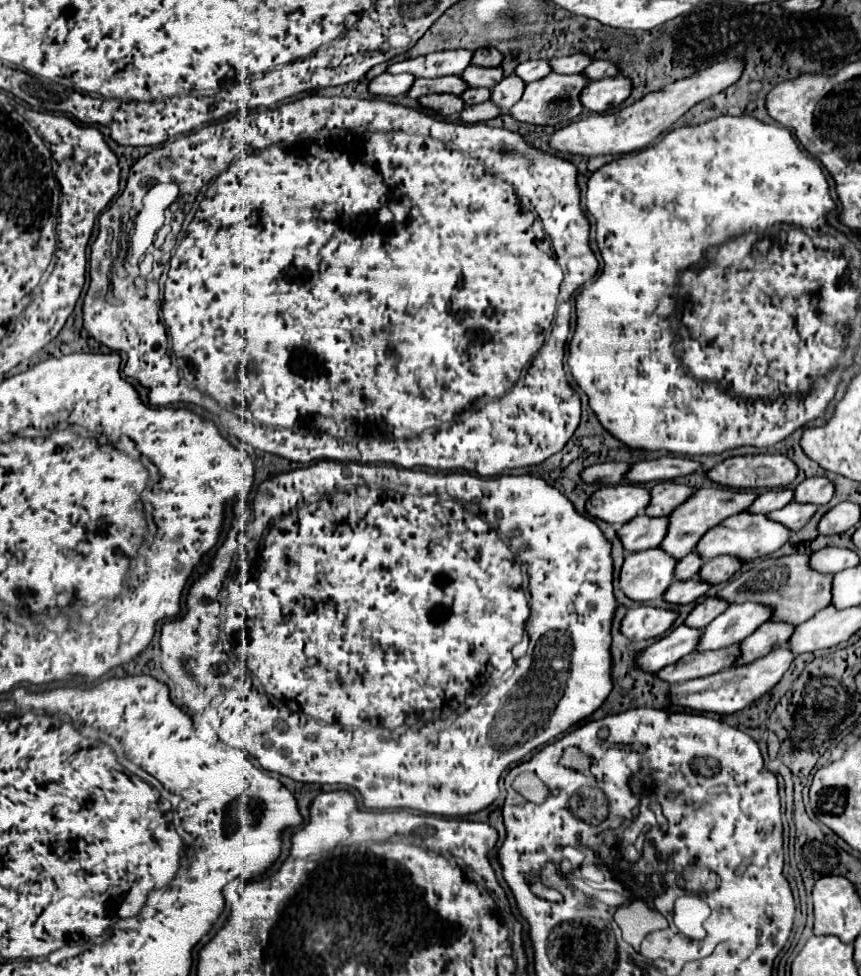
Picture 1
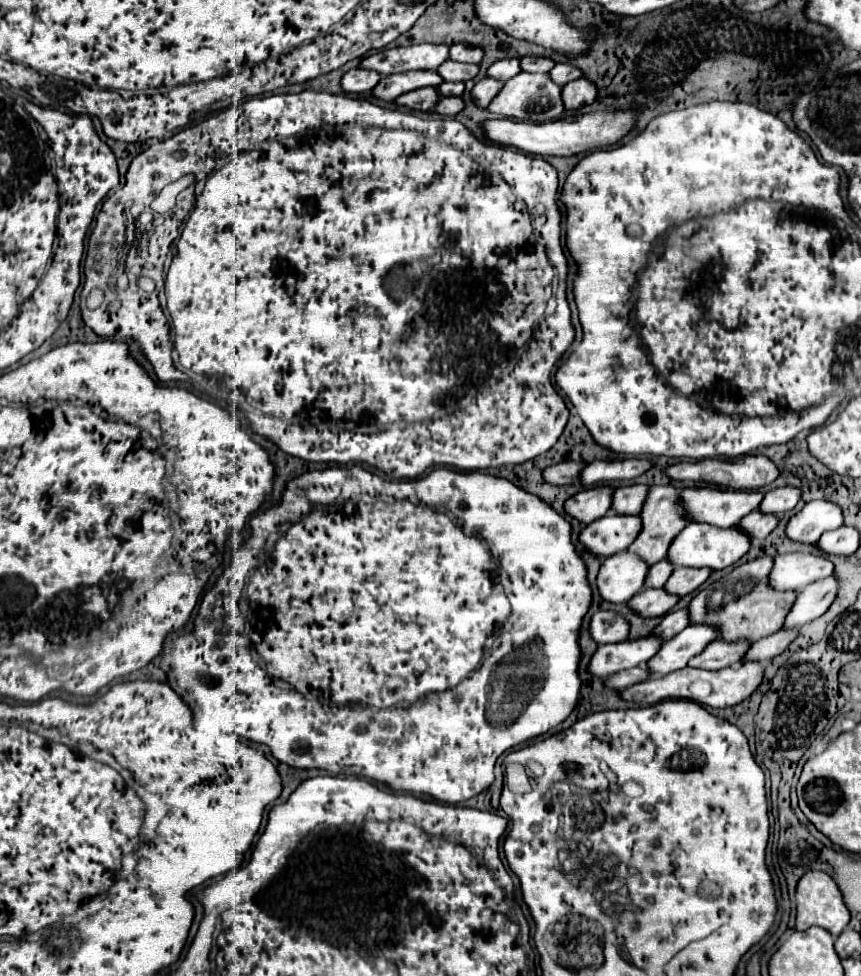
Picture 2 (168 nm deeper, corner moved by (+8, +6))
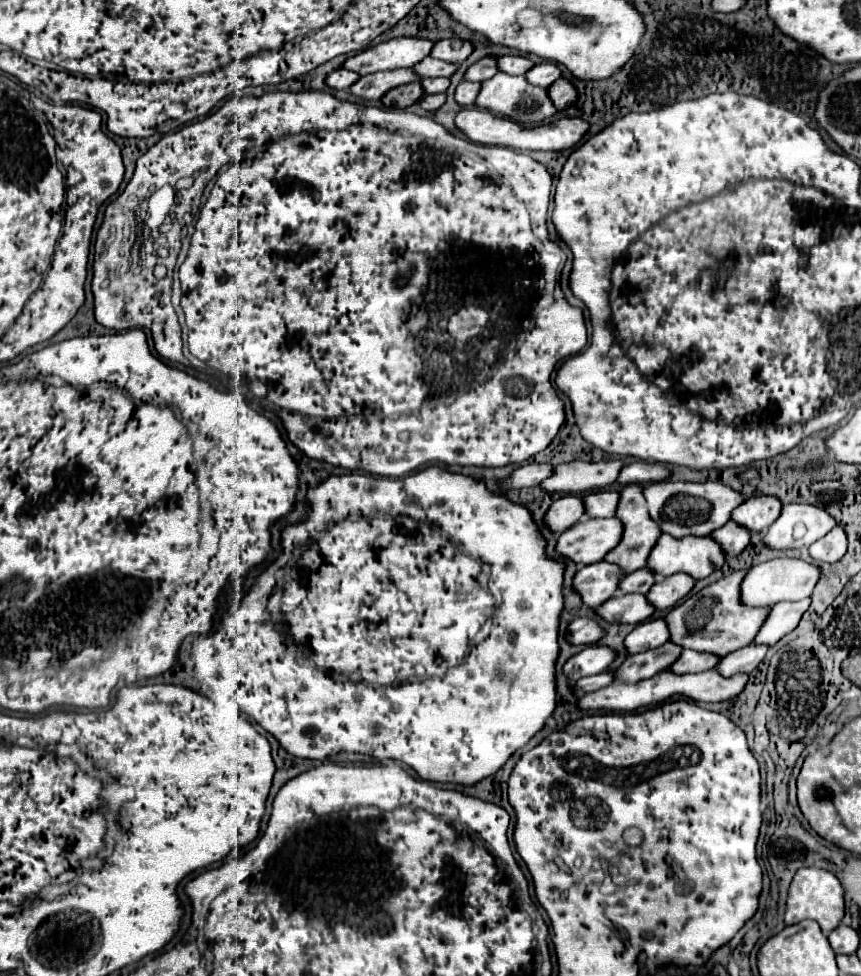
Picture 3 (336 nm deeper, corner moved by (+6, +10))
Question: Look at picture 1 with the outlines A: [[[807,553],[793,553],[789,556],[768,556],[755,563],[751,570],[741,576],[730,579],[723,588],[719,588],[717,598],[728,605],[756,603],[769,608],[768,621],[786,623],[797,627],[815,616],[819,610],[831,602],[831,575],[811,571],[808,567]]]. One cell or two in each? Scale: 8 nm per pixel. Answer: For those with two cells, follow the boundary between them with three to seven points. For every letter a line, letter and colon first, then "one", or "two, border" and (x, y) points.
A: one

